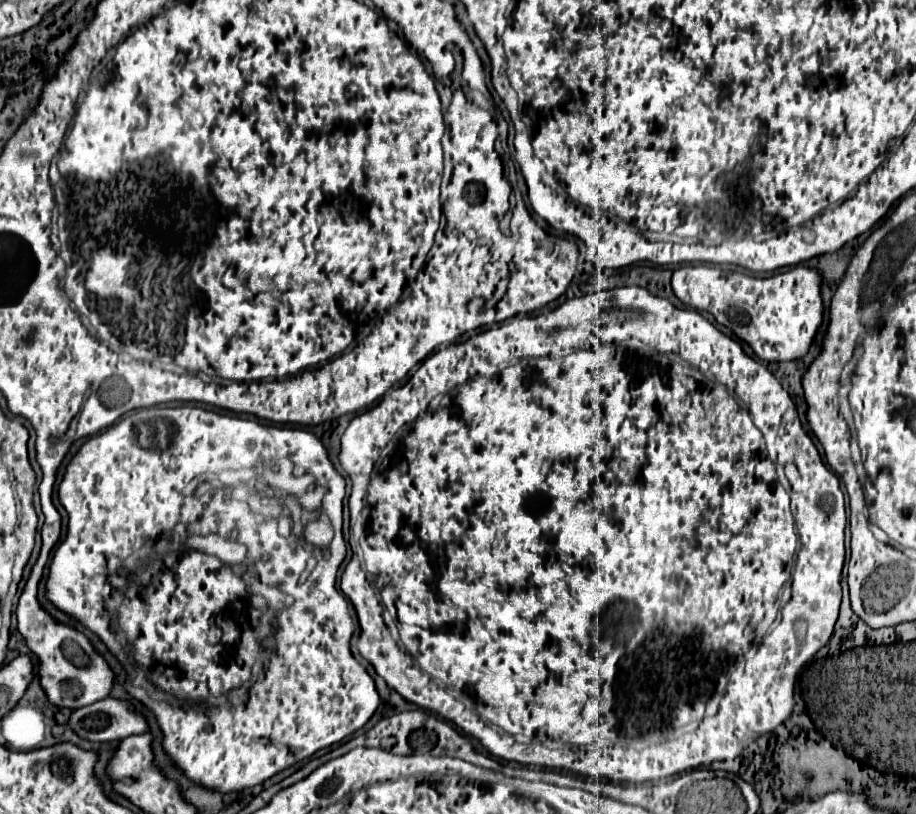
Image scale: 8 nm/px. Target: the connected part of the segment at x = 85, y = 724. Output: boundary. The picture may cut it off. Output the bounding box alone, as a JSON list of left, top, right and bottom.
[66,698,148,742]

